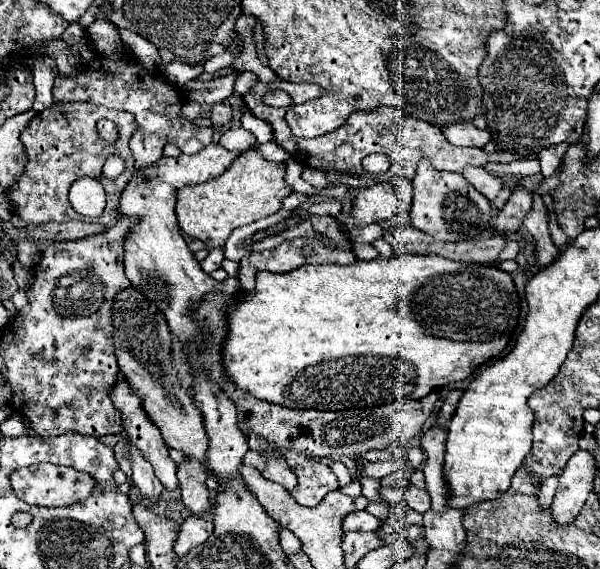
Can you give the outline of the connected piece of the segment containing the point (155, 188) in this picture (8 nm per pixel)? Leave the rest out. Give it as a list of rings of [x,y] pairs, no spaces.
[[[210,144],[208,150],[200,150],[198,154],[190,156],[188,154],[180,154],[176,158],[162,156],[152,166],[146,166],[142,170],[136,168],[120,196],[118,214],[138,218],[136,226],[132,226],[124,238],[126,276],[136,290],[140,290],[148,300],[156,302],[156,306],[164,312],[170,330],[178,336],[182,344],[190,344],[198,336],[198,324],[188,316],[190,310],[194,310],[196,302],[212,288],[232,296],[238,292],[240,282],[238,278],[226,278],[226,284],[220,284],[212,276],[202,272],[198,260],[188,250],[188,244],[180,234],[178,220],[174,214],[176,194],[184,186],[200,184],[204,180],[220,176],[236,156],[238,152],[228,152],[220,144]]]

